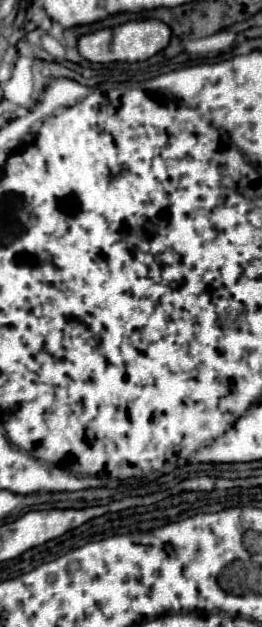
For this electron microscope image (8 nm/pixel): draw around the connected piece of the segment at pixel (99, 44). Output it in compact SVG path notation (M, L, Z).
M137 19L137 21L127 21L123 25L117 27L109 27L109 29L99 29L93 33L87 33L79 39L79 53L81 57L85 57L87 61L93 63L111 63L111 61L145 61L149 57L153 57L155 53L159 53L161 49L167 47L171 39L171 29L159 21L159 19Z

